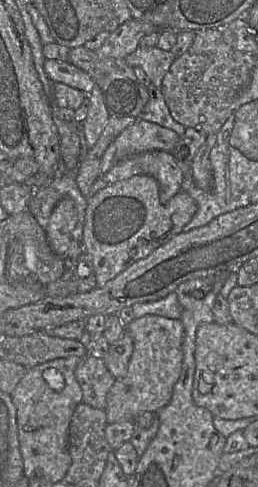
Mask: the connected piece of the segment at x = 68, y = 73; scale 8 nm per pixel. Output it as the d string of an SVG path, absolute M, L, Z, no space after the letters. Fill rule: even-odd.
M46 59L43 69L50 80L77 88L86 95L89 95L96 85L94 80L86 72L69 61Z

